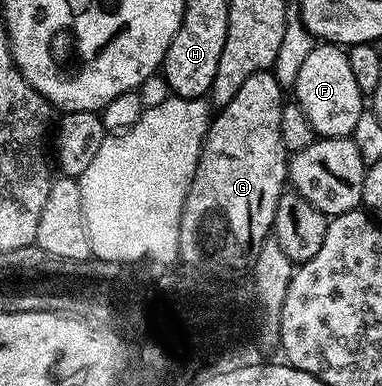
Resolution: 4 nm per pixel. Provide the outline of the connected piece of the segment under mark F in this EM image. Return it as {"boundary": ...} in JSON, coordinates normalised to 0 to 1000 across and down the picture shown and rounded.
{"boundary":[[[880,114],[819,117],[812,145],[780,176],[770,259],[801,290],[819,339],[843,358],[908,358],[929,342],[937,306],[958,288],[958,254],[945,244],[908,137]]]}

